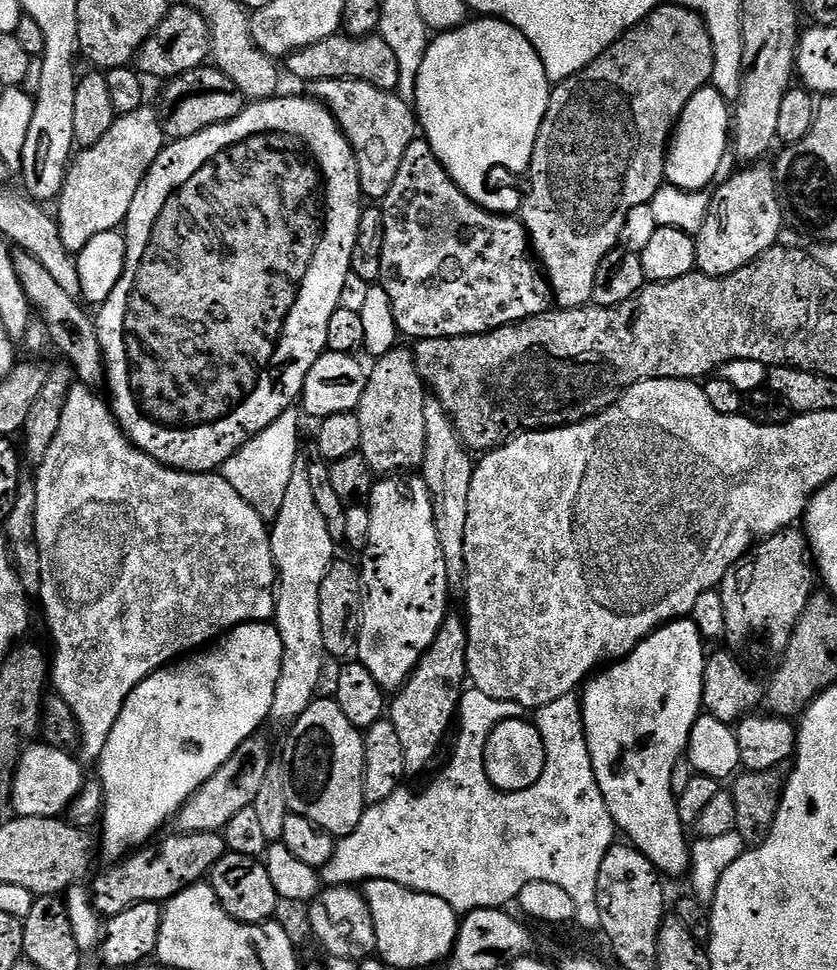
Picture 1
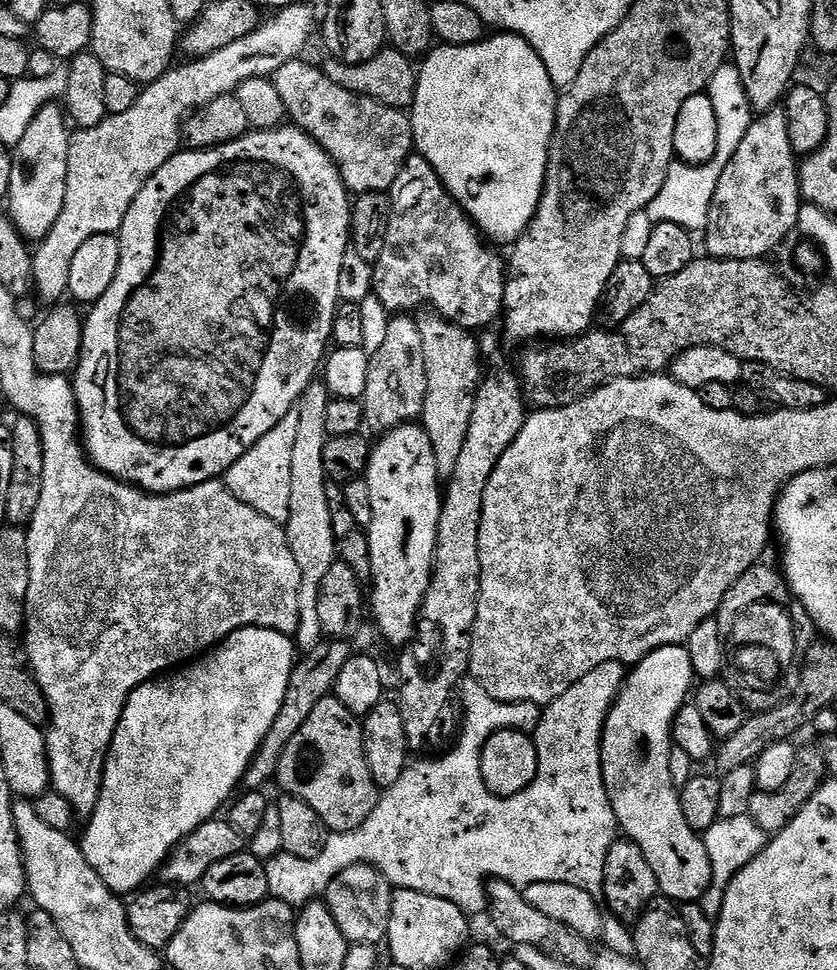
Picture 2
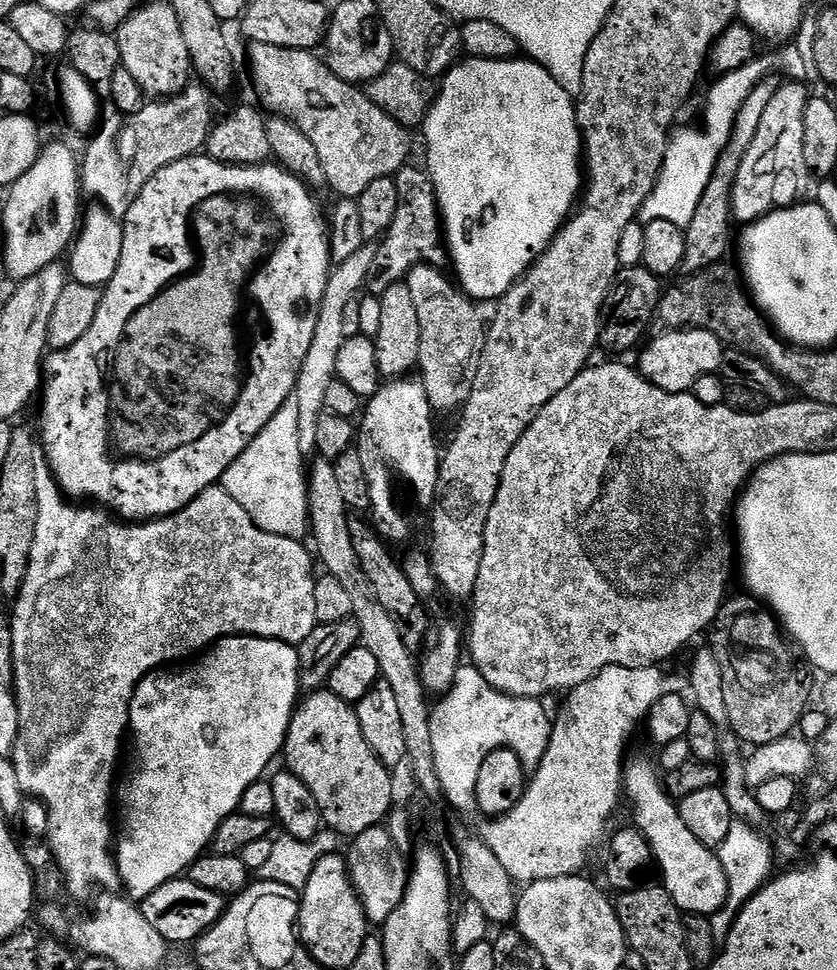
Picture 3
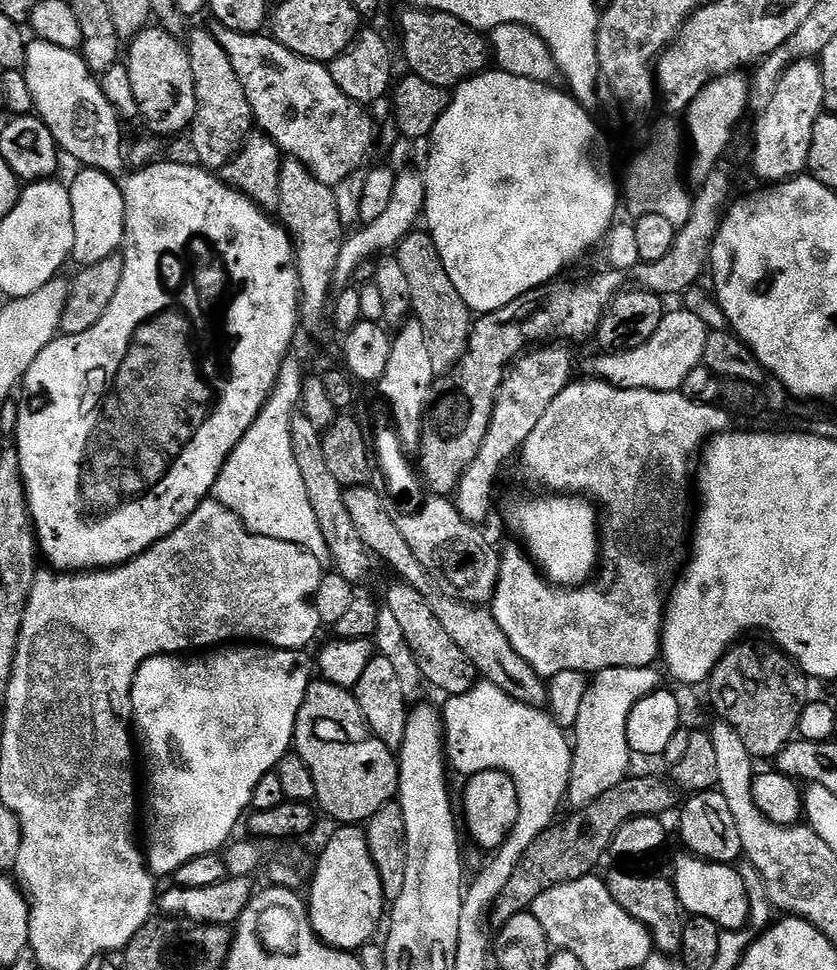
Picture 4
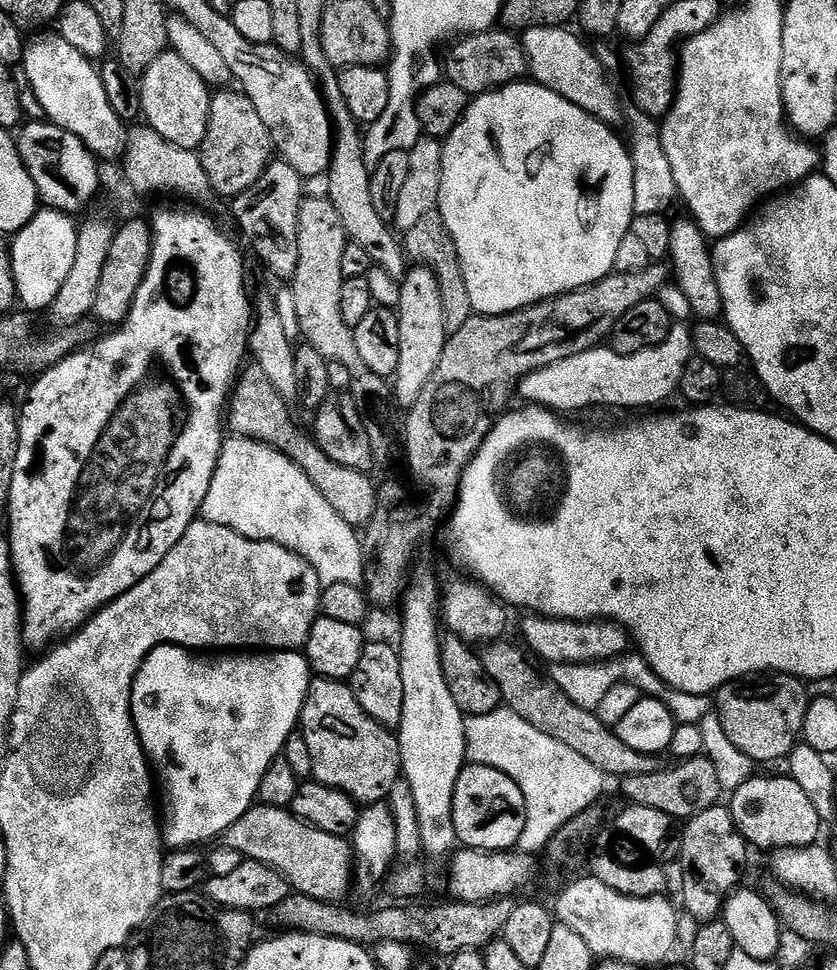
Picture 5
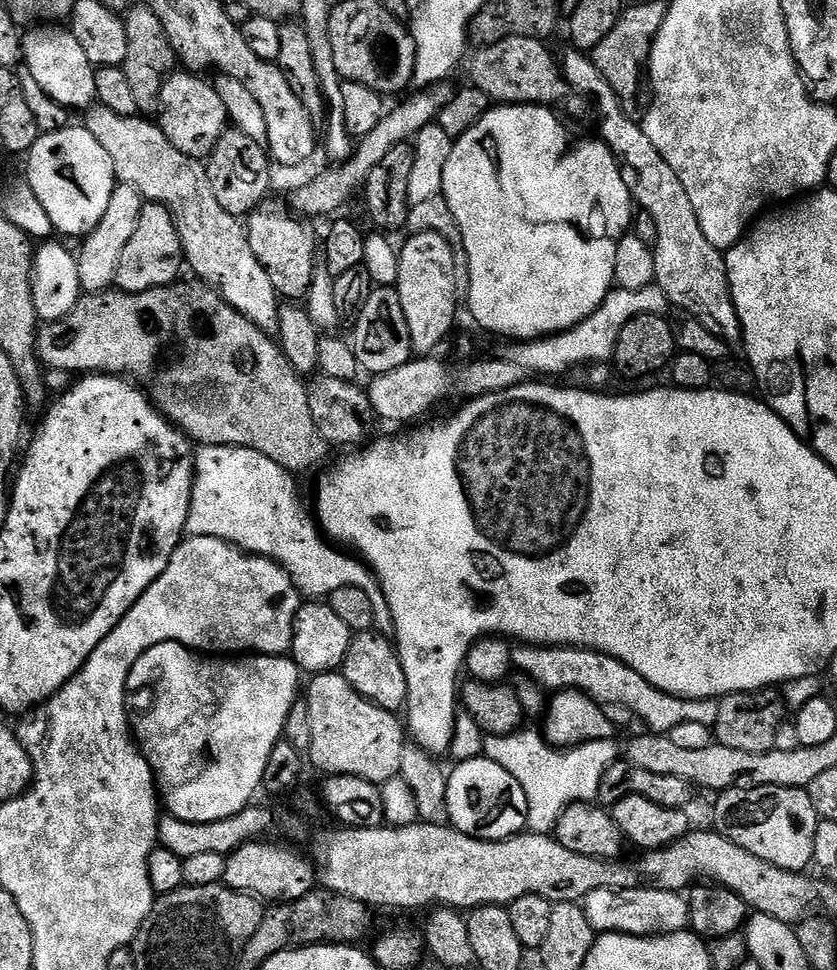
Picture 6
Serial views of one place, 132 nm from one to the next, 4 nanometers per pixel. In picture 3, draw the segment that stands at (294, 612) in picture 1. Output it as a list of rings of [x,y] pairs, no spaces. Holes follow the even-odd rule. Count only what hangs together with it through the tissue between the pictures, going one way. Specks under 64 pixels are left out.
[[[365,246],[360,248],[346,262],[335,265],[332,275],[328,278],[326,294],[320,307],[318,326],[314,326],[314,342],[310,342],[310,354],[302,362],[302,370],[298,374],[294,399],[298,402],[298,450],[302,450],[305,458],[316,452],[318,442],[318,418],[323,416],[326,409],[326,390],[330,382],[336,379],[338,366],[338,350],[342,350],[345,339],[342,334],[342,317],[347,304],[361,295],[360,287],[367,285],[370,280],[370,262],[374,262],[376,248]]]

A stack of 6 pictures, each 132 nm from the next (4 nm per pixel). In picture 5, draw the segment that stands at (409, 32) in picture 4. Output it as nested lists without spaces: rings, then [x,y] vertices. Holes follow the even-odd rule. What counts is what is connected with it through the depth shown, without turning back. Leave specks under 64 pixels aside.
[[[496,31],[473,32],[471,36],[459,37],[451,45],[453,48],[442,56],[442,72],[447,83],[458,86],[458,90],[466,90],[469,97],[475,98],[525,79],[528,61],[524,59],[523,43],[511,31]]]

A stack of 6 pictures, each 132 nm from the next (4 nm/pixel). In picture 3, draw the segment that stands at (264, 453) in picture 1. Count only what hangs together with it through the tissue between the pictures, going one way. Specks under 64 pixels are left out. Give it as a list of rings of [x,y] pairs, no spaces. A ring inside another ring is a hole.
[[[288,400],[224,471],[222,487],[266,534],[303,541],[309,535],[306,458],[298,450],[298,402]]]

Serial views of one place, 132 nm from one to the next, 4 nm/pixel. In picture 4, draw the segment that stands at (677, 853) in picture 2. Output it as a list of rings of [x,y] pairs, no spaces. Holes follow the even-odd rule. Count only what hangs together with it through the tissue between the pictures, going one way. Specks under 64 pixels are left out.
[[[683,854],[676,860],[676,897],[689,917],[710,918],[721,930],[740,930],[748,924],[750,901],[742,874],[730,864],[711,864],[699,856]]]

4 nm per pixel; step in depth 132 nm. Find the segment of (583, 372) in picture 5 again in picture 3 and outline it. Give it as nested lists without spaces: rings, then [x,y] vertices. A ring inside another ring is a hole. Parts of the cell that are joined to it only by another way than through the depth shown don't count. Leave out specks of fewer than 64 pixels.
[[[678,328],[661,333],[657,340],[649,339],[643,345],[644,353],[640,356],[640,364],[638,363],[640,375],[645,376],[654,386],[667,392],[691,393],[698,378],[719,373],[726,346],[717,336],[701,328]]]

